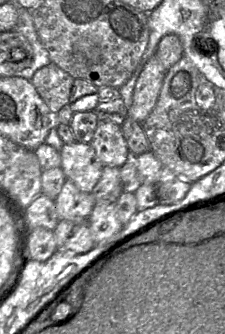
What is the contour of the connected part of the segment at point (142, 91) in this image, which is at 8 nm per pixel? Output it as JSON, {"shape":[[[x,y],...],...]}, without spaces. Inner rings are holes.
{"shape":[[[154,54],[145,64],[135,84],[133,100],[128,108],[127,116],[143,123],[155,107],[166,69]]]}

